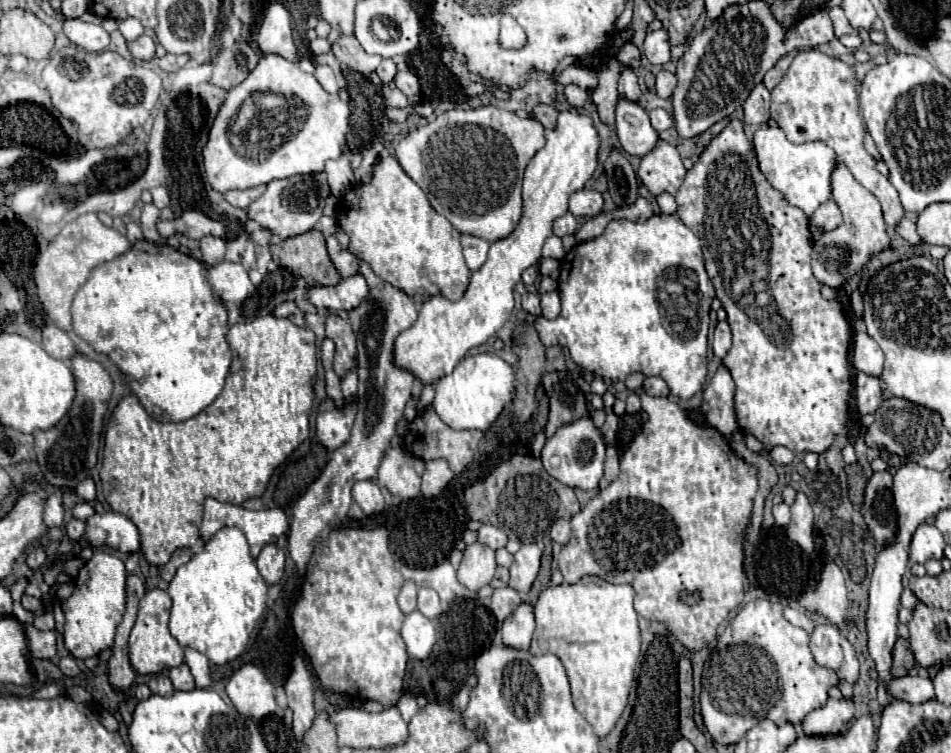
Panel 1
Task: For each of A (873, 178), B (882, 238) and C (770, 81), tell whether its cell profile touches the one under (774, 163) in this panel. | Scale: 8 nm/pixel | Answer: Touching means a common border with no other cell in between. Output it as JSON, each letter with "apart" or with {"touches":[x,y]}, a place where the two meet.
{"A":{"touches":[810,141]},"B":{"touches":[830,179]},"C":"apart"}

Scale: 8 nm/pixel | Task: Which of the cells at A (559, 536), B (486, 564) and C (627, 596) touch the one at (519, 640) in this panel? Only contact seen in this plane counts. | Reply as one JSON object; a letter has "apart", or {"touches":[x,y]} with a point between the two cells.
{"A":"apart","B":"apart","C":{"touches":[534,627]}}

